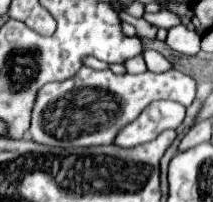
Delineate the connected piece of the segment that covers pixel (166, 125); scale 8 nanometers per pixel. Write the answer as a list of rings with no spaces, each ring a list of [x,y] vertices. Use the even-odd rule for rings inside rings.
[[[151,103],[129,125],[125,125],[117,137],[117,147],[135,147],[153,141],[165,129],[177,129],[185,117],[185,107],[179,103]]]

